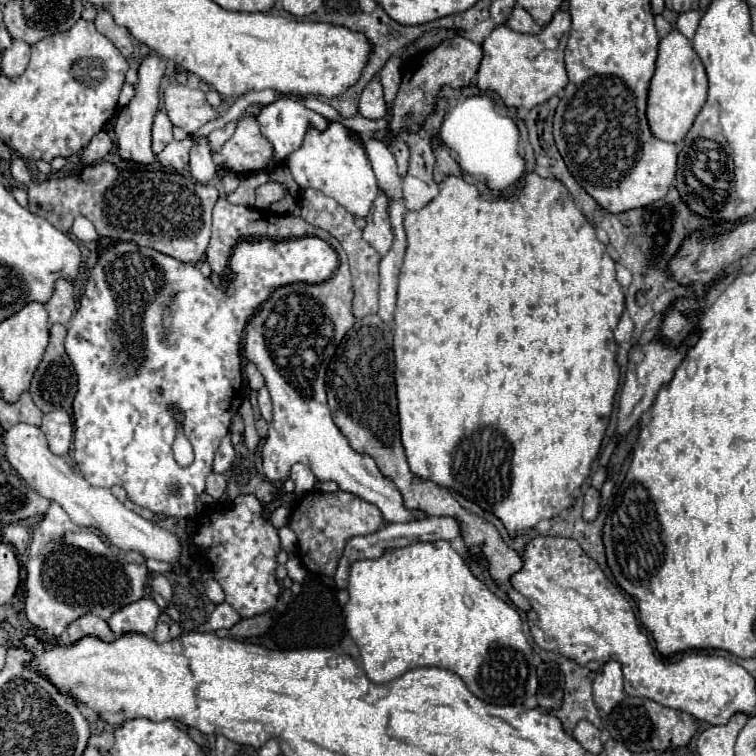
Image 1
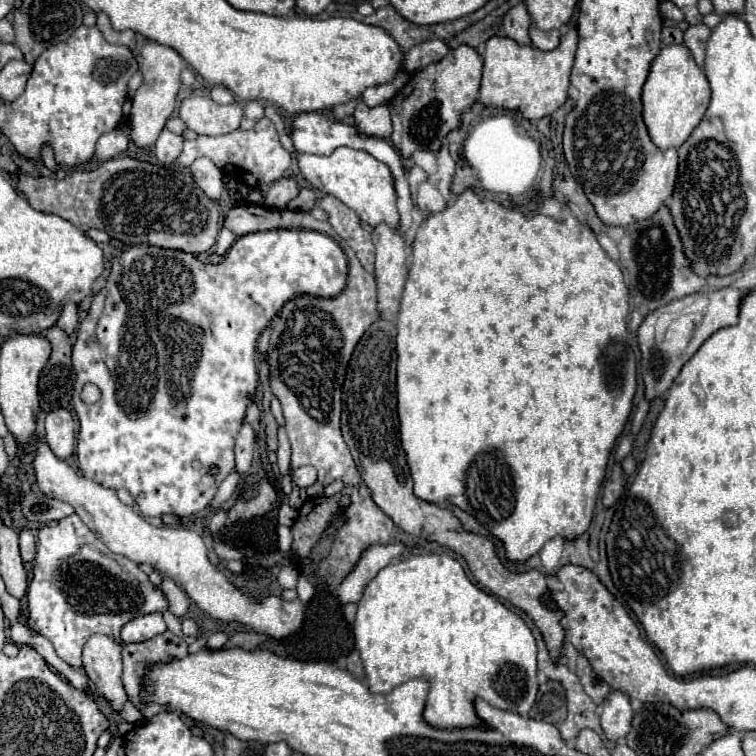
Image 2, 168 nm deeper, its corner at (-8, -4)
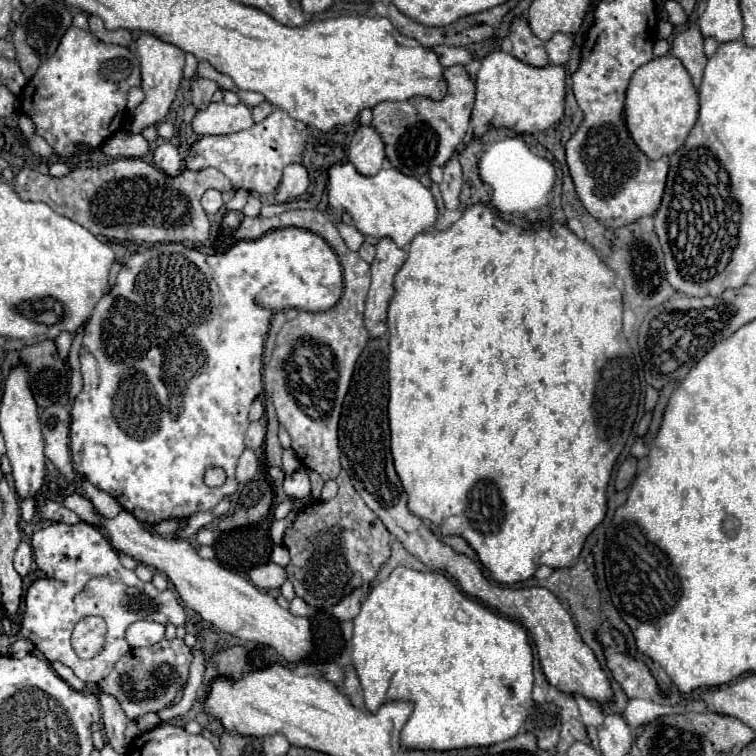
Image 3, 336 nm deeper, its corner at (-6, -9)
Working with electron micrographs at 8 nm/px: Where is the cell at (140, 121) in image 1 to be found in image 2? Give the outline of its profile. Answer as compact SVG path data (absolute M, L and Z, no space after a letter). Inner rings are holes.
M146 43L140 51L140 73L144 75L142 87L136 91L132 99L130 113L130 141L138 147L154 147L160 131L164 129L168 117L176 107L176 95L180 89L180 71L184 69L184 59L170 47L160 43Z

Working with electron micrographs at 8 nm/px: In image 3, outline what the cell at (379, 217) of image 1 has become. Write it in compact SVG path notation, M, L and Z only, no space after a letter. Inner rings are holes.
M382 238L376 246L376 258L372 262L372 286L366 298L364 326L374 338L386 334L386 310L394 296L394 276L402 268L406 252L398 248L390 238Z

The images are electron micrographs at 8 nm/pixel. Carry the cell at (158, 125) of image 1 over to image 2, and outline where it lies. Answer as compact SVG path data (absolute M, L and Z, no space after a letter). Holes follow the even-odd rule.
M164 129L164 131L160 133L160 137L158 137L158 141L156 141L156 149L154 149L158 161L162 161L162 163L172 163L172 161L180 155L180 151L182 151L182 141L184 141L184 139L182 139L180 135Z

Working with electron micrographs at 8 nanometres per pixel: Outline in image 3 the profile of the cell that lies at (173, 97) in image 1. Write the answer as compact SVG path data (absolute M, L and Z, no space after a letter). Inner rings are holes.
M212 102L208 108L198 110L192 122L194 134L232 134L246 130L254 124L252 110L244 102L228 106L224 102Z

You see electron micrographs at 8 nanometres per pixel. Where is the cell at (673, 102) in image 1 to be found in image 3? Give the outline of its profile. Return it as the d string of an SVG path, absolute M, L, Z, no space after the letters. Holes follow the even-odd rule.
M674 56L654 58L648 64L640 66L628 88L624 100L624 120L634 144L650 158L658 160L660 156L674 154L686 140L698 116L698 94L692 86L690 74Z

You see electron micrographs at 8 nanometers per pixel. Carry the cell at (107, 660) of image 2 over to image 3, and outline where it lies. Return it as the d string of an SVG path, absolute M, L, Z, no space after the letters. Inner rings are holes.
M100 694L100 710L102 710L102 728L106 732L106 742L120 754L126 754L128 744L124 740L124 730L128 724L128 718L124 710L120 708L118 700L108 694Z

